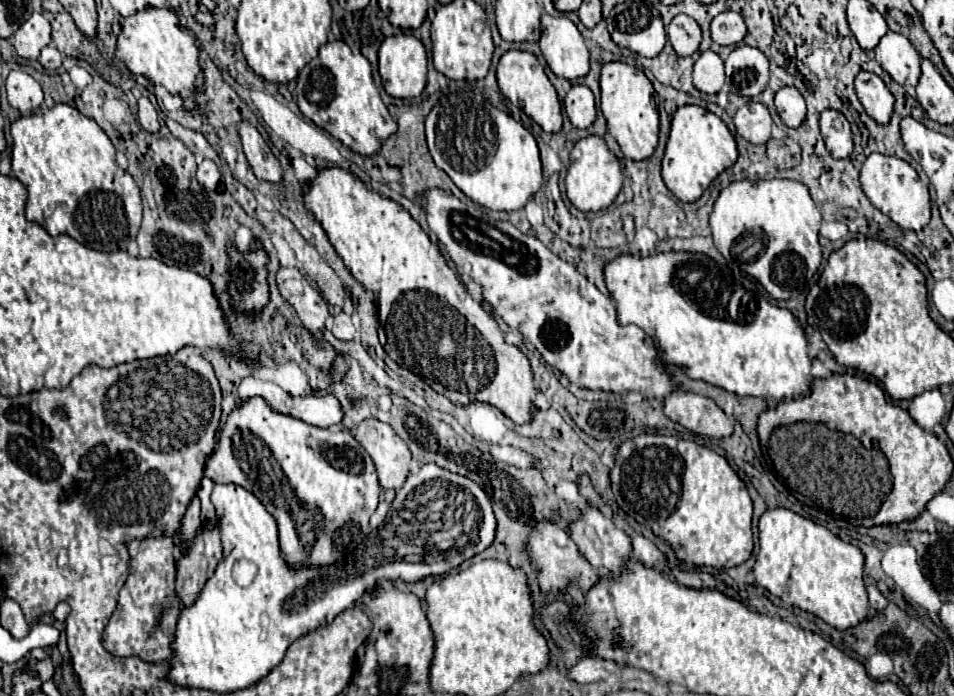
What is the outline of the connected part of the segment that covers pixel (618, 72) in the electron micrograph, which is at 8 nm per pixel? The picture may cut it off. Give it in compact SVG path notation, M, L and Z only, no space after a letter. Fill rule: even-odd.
M606 62L600 70L600 90L600 108L608 122L608 132L620 144L624 156L632 160L650 158L658 144L658 106L652 82L636 66L626 62Z

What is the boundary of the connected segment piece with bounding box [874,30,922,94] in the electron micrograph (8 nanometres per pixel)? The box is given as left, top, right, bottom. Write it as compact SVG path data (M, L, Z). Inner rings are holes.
M892 30L886 32L886 36L880 40L880 44L874 48L876 62L892 76L894 82L908 88L910 94L914 94L914 86L920 78L920 56L910 44L910 40L902 34L896 34Z

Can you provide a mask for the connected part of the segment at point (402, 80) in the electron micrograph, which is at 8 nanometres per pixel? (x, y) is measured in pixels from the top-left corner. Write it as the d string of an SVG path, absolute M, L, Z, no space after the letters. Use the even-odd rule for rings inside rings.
M394 34L384 38L380 50L378 50L378 62L380 62L380 76L384 90L394 98L414 98L420 96L426 86L426 50L422 42L412 34Z

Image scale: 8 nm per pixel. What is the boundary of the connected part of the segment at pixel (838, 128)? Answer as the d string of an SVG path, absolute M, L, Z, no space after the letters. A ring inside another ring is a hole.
M826 108L820 116L820 128L826 148L834 158L846 158L852 154L852 132L842 112Z

